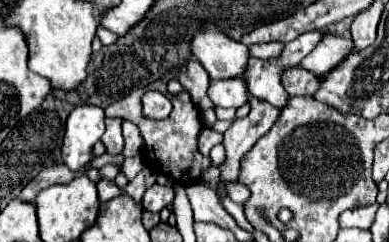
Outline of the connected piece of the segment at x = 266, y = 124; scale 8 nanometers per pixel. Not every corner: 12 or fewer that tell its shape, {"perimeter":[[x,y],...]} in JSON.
{"perimeter":[[253,97],[251,113],[225,133],[225,181],[237,181],[241,157],[273,127],[279,109]]}

